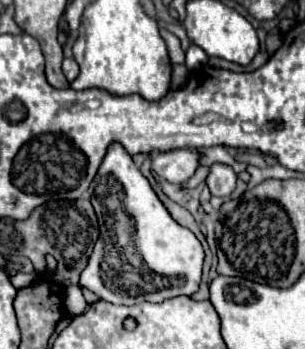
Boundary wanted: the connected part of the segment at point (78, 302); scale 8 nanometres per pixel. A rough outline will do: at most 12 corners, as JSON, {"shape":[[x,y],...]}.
{"shape":[[79,287],[65,289],[63,305],[71,317],[87,307]]}

